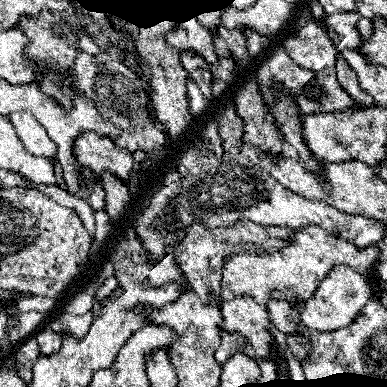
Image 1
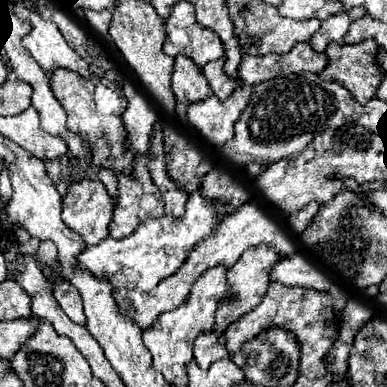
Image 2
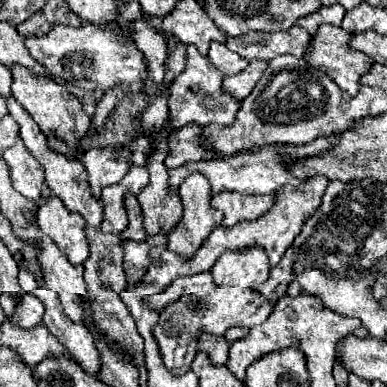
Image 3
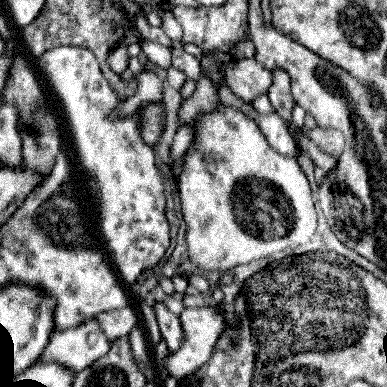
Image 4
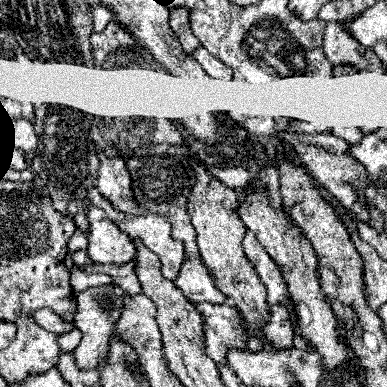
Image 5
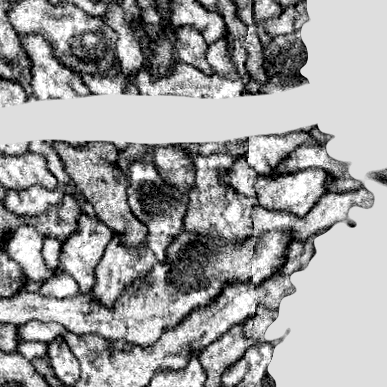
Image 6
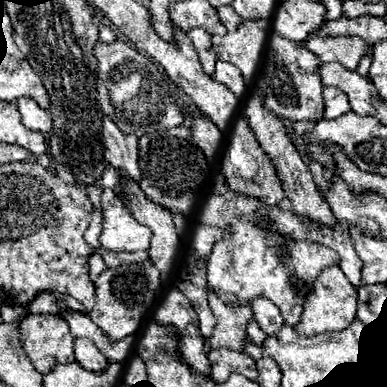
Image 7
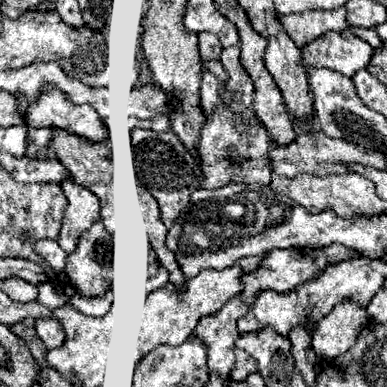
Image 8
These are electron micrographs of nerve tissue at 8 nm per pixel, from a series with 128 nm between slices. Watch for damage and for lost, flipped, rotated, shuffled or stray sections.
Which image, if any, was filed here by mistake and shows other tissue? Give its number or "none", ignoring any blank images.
4

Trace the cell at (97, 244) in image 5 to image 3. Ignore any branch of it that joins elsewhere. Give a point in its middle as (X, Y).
(66, 229)

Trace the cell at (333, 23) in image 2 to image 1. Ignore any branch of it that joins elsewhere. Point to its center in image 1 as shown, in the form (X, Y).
(334, 2)

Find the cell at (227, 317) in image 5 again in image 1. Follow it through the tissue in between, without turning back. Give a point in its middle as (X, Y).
(246, 317)

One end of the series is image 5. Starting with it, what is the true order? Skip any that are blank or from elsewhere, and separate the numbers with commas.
5, 7, 1, 8, 6, 2, 3

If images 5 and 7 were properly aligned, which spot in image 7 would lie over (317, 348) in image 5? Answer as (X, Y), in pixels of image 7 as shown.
(308, 324)

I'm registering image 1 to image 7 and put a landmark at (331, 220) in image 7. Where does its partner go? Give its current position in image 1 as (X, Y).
(348, 211)

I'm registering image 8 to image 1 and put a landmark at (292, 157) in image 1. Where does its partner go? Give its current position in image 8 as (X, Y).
(315, 181)

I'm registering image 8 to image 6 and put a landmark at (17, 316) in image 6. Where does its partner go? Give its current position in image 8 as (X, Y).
(2, 280)

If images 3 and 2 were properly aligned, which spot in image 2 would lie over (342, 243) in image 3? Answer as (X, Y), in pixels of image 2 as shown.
(343, 259)

